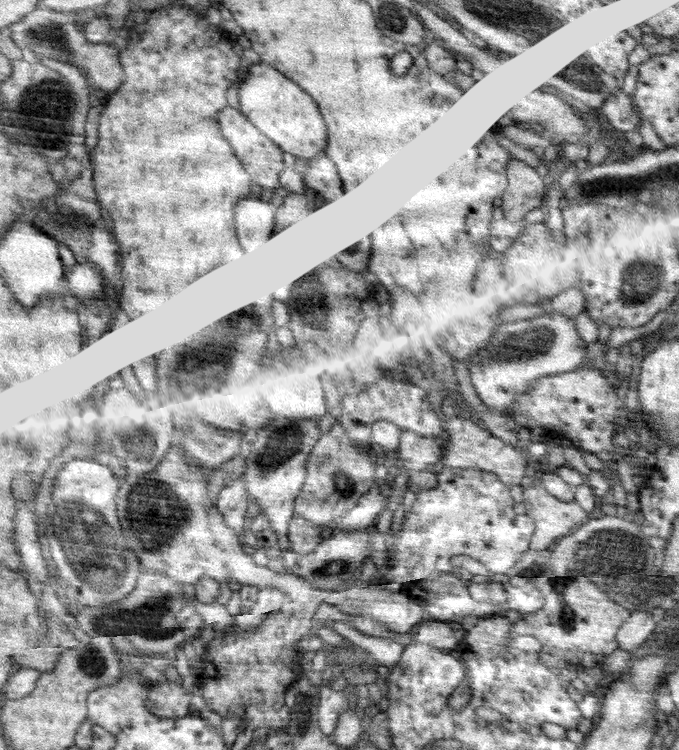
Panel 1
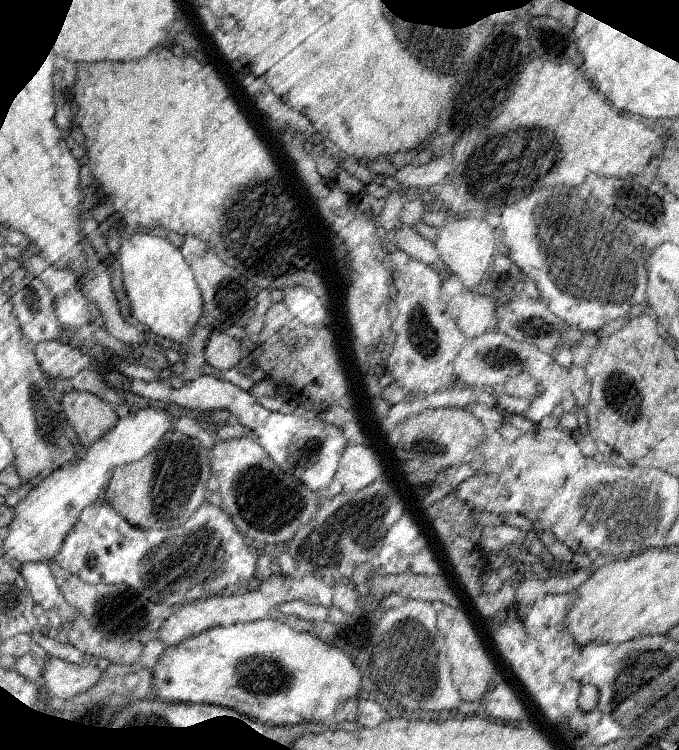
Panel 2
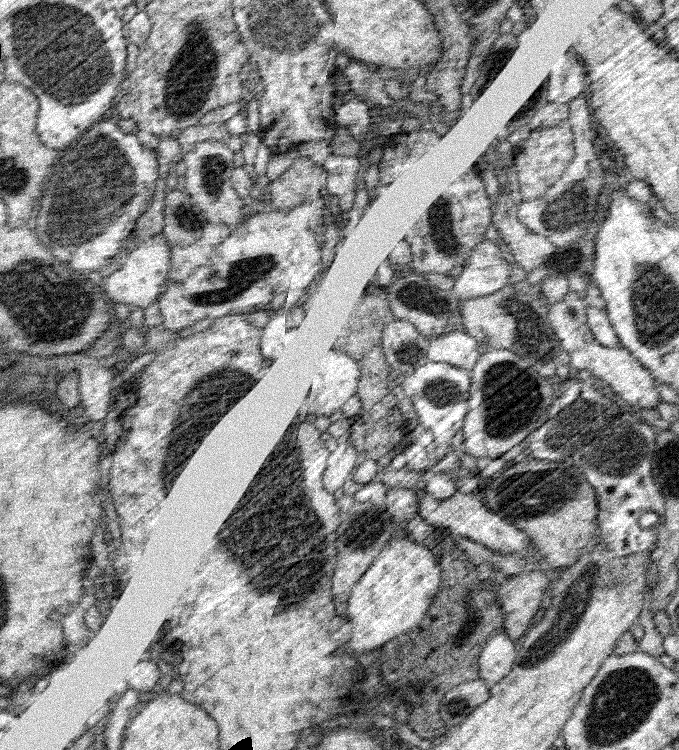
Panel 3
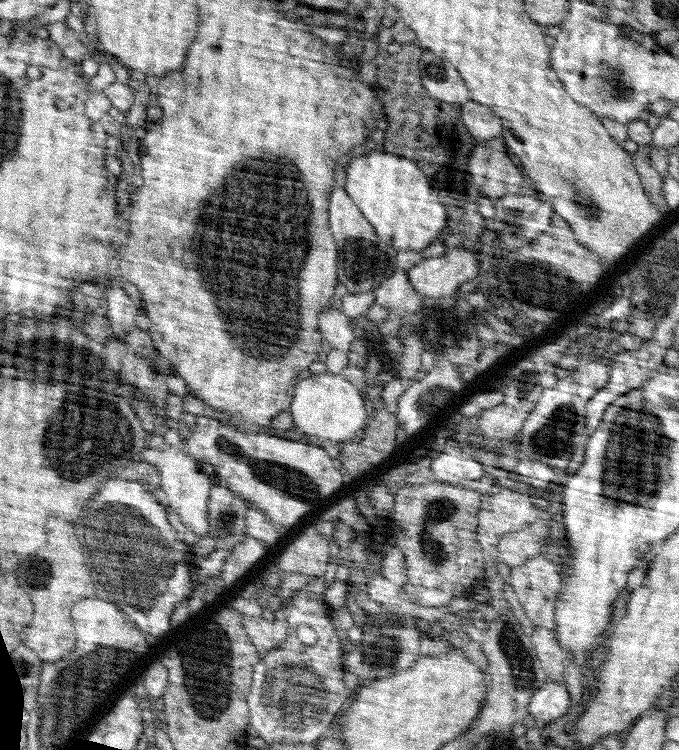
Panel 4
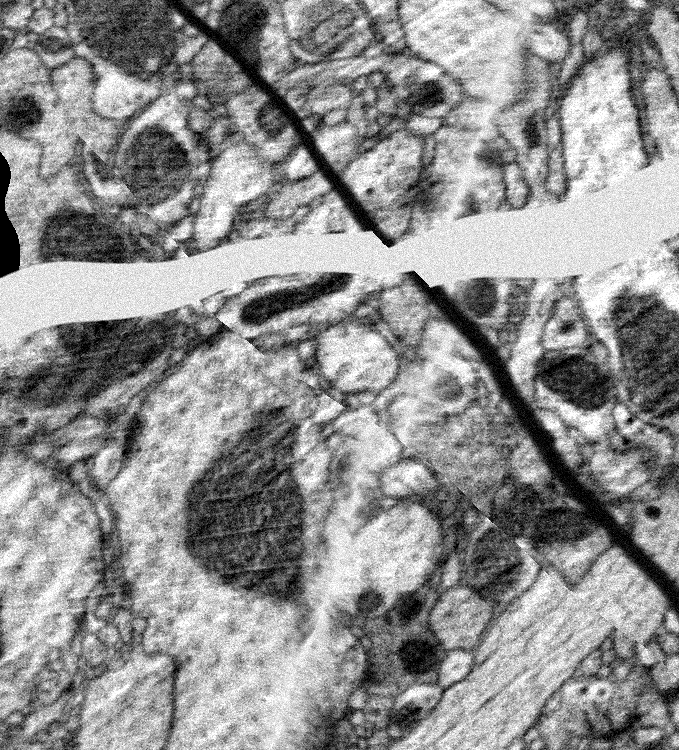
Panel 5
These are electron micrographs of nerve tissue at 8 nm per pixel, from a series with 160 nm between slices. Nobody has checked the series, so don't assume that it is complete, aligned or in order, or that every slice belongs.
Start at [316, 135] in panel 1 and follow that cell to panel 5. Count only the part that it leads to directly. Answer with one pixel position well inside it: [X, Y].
[395, 555]

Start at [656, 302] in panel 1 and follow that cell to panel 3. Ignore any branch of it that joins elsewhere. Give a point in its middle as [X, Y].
[614, 448]

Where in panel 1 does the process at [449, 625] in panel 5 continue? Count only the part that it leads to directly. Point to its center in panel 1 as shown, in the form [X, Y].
[526, 188]

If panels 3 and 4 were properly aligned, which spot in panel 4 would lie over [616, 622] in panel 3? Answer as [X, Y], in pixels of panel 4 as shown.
[605, 157]

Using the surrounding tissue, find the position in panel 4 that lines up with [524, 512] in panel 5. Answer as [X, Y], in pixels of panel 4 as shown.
[510, 296]

